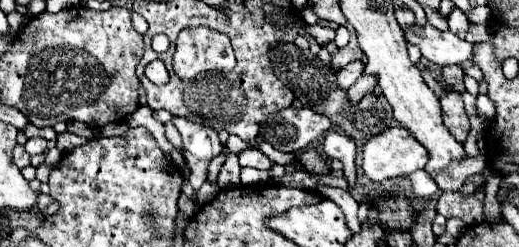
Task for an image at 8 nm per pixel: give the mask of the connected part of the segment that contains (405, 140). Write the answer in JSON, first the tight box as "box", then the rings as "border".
{"box":[362,127,428,183],"border":[[[390,127],[366,141],[362,169],[378,183],[424,169],[428,159],[428,151],[406,129]]]}

